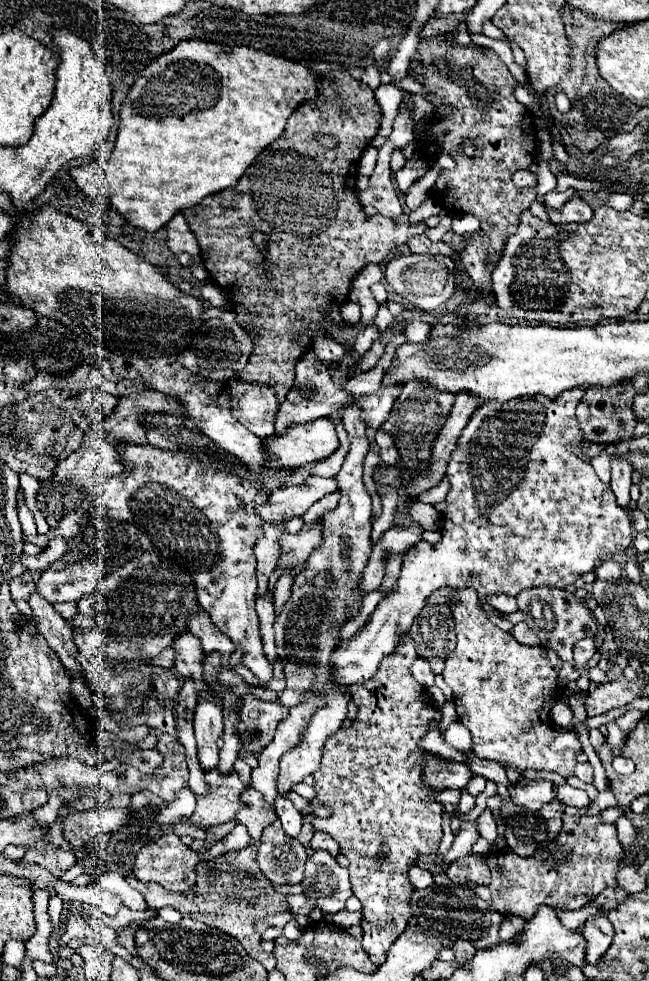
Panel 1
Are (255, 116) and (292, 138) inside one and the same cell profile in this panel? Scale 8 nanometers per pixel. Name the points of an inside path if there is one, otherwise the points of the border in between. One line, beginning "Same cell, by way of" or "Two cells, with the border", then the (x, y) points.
Two cells, with the border (244, 173), (256, 161), (260, 152), (263, 152), (272, 142), (280, 139), (280, 136), (284, 133), (288, 118), (302, 104), (316, 98), (319, 91)

